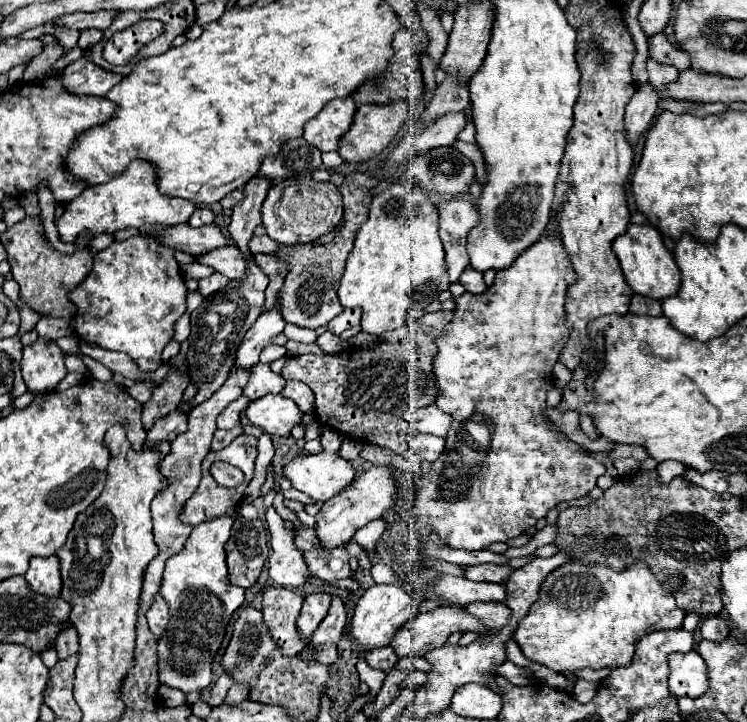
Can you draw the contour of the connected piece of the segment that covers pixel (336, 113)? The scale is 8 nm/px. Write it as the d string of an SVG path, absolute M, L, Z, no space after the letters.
M350 97L326 103L324 109L304 127L304 139L320 151L338 151L340 139L348 133L354 121L354 113L356 105Z

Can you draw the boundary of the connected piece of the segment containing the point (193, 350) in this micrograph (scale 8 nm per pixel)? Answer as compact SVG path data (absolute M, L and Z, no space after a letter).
M254 261L248 265L248 273L240 281L230 281L228 287L204 297L204 303L192 311L192 333L188 337L188 377L196 385L198 393L190 401L182 401L178 409L188 413L196 405L204 403L222 385L228 371L236 361L236 349L244 339L244 333L256 323L264 309L264 291L268 287L268 275L256 267Z

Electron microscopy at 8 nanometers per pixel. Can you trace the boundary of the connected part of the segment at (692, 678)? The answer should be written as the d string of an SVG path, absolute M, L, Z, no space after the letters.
M698 651L672 653L668 657L668 687L674 697L700 697L708 689L708 665Z

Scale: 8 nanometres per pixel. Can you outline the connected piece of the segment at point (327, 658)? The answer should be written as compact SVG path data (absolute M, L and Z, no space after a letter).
M330 643L328 647L320 647L318 649L318 661L324 665L332 665L338 659L338 647L334 643Z

